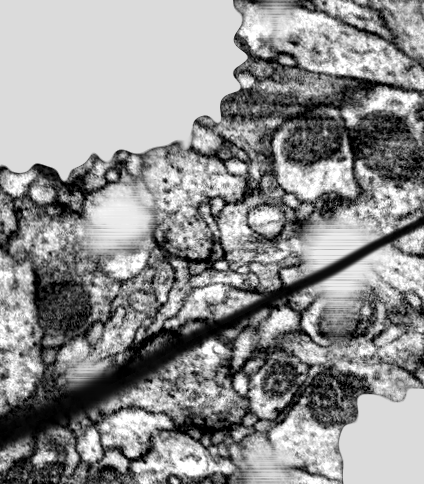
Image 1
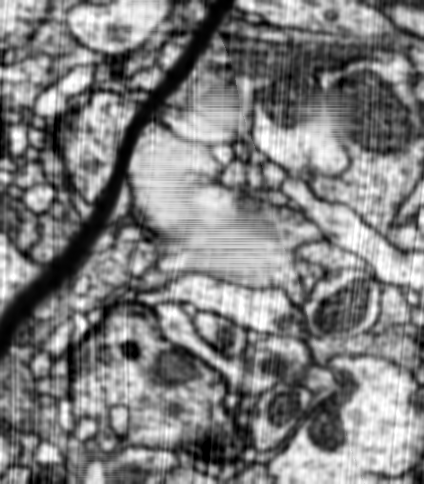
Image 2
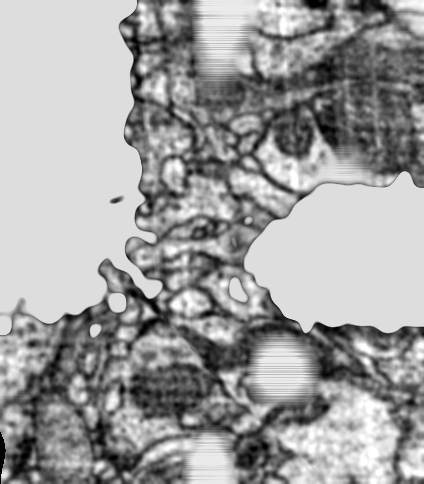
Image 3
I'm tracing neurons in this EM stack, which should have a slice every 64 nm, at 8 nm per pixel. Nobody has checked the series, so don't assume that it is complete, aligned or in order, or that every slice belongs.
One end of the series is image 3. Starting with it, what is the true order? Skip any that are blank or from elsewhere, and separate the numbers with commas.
3, 2, 1

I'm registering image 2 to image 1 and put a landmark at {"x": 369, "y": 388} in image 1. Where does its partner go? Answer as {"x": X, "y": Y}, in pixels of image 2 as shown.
{"x": 361, "y": 379}

